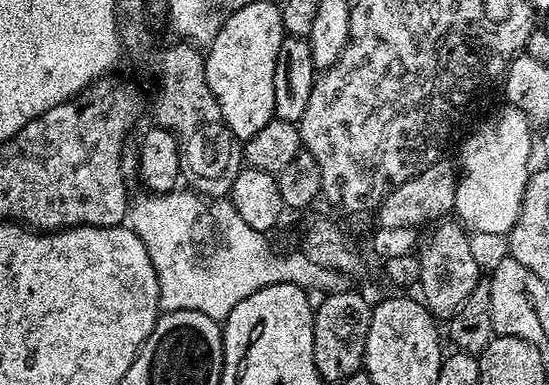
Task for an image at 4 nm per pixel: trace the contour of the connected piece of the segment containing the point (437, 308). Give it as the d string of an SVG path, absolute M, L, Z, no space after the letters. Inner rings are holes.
M442 220L434 224L432 229L433 234L426 241L424 238L419 249L421 259L419 297L434 318L448 319L456 315L459 307L463 307L463 303L467 303L467 295L475 291L478 281L482 280L483 273L468 239L465 238L466 230L456 220Z

